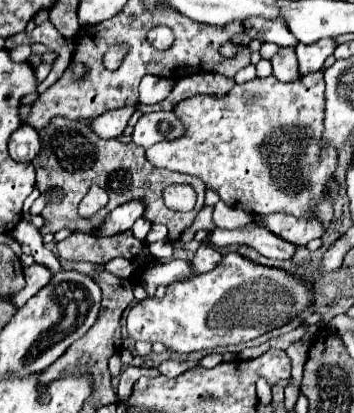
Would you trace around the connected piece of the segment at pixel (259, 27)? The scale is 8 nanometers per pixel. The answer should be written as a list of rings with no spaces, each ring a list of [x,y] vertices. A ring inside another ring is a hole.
[[[254,17],[254,19],[246,19],[244,27],[250,37],[258,37],[262,41],[272,41],[272,43],[278,43],[280,47],[296,47],[298,45],[298,39],[294,39],[294,35],[290,35],[290,31],[282,19],[266,21],[266,19]]]

